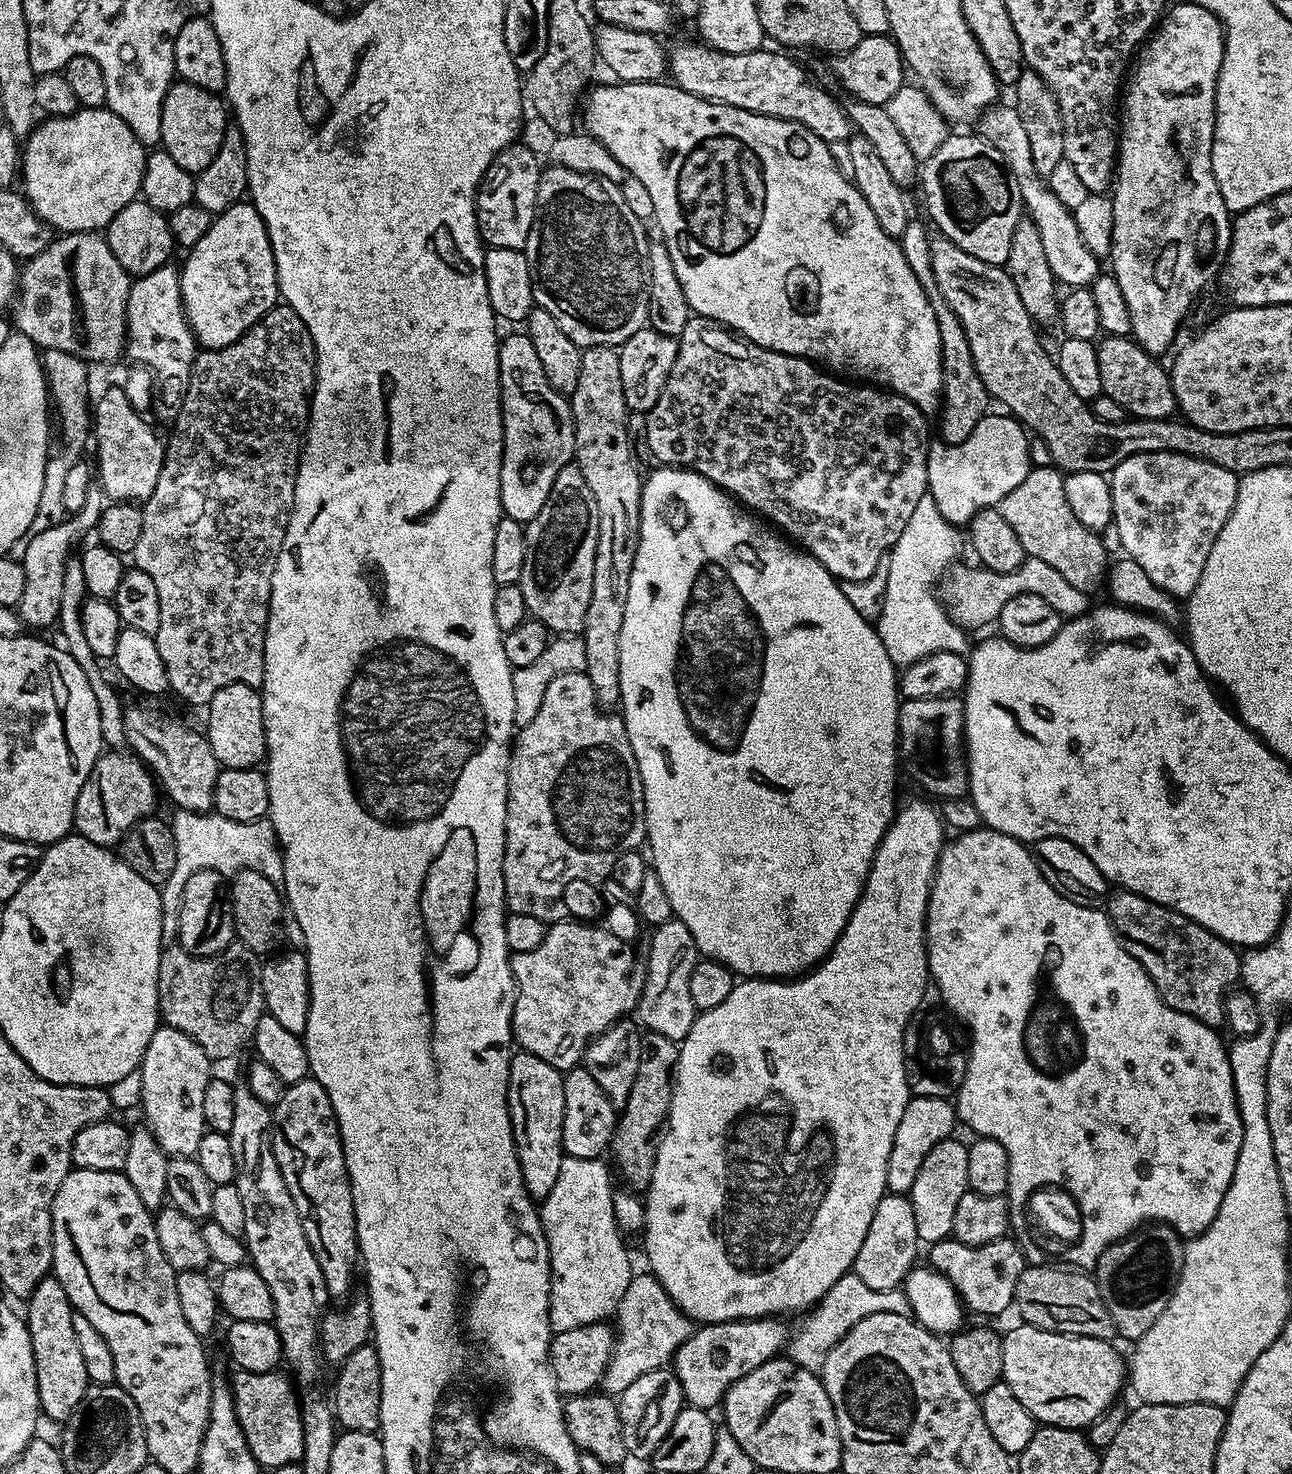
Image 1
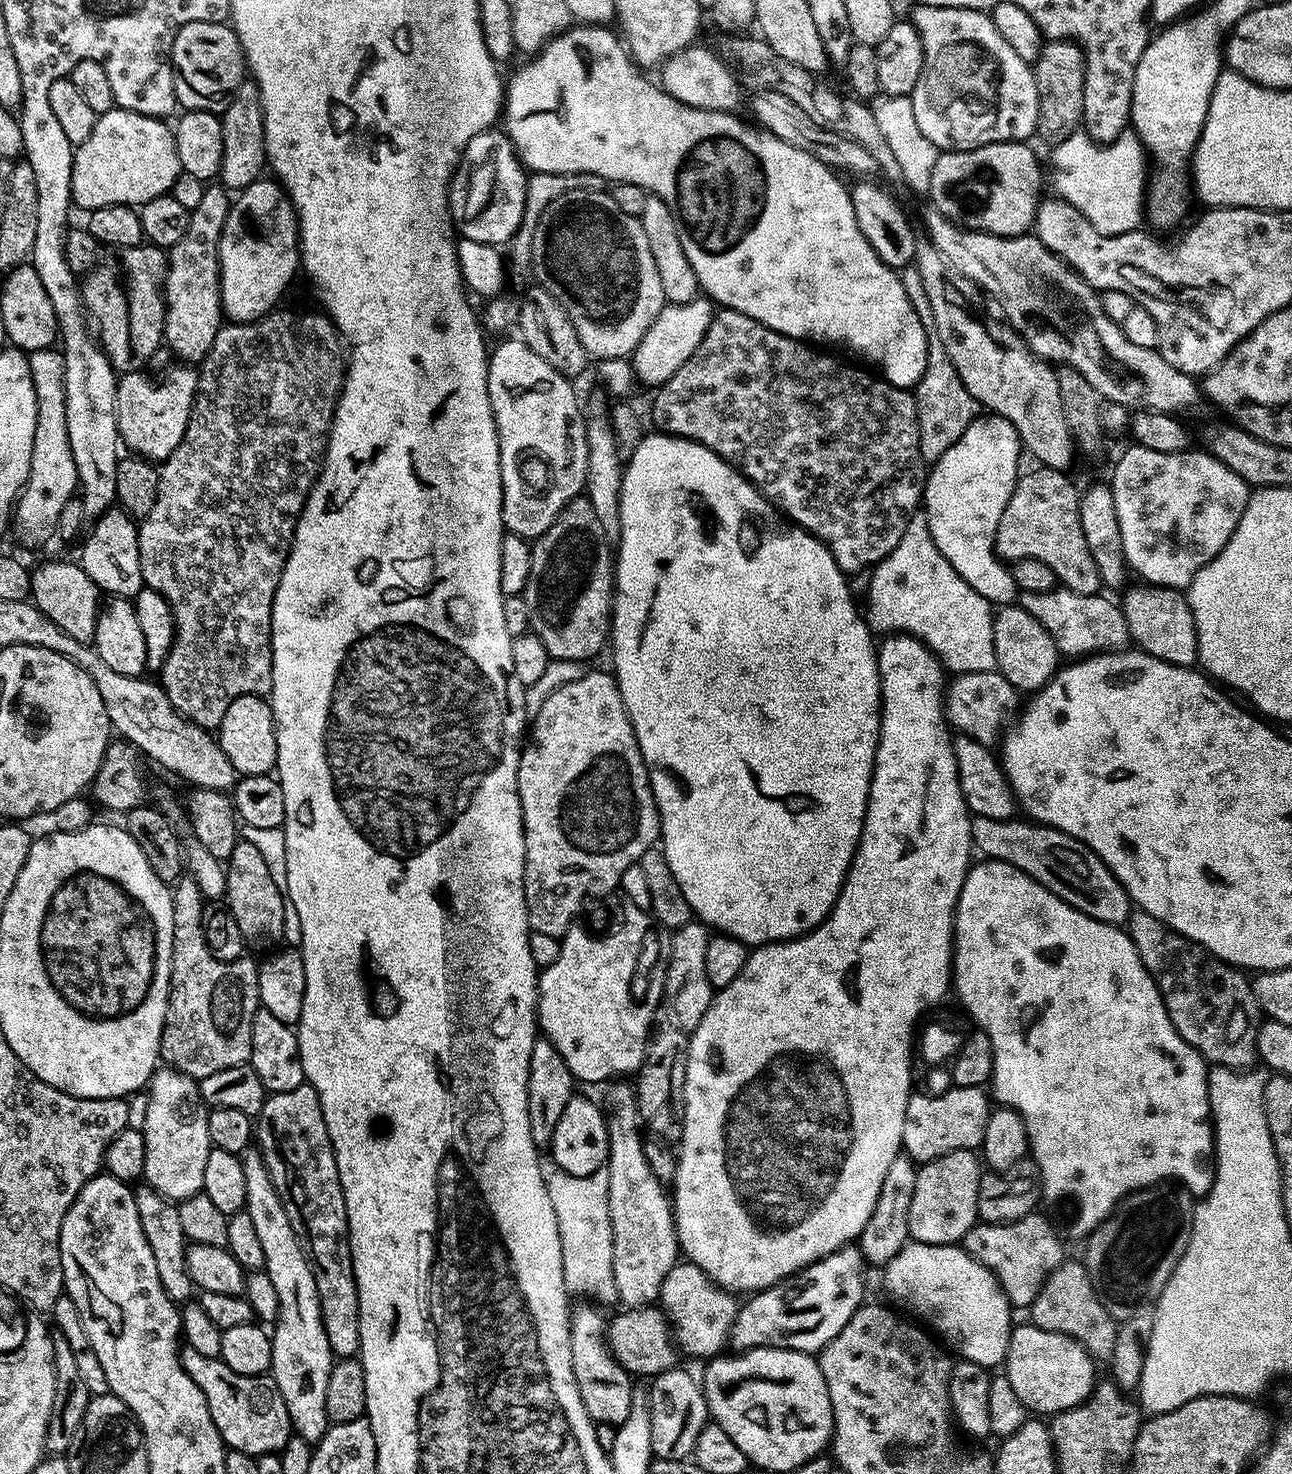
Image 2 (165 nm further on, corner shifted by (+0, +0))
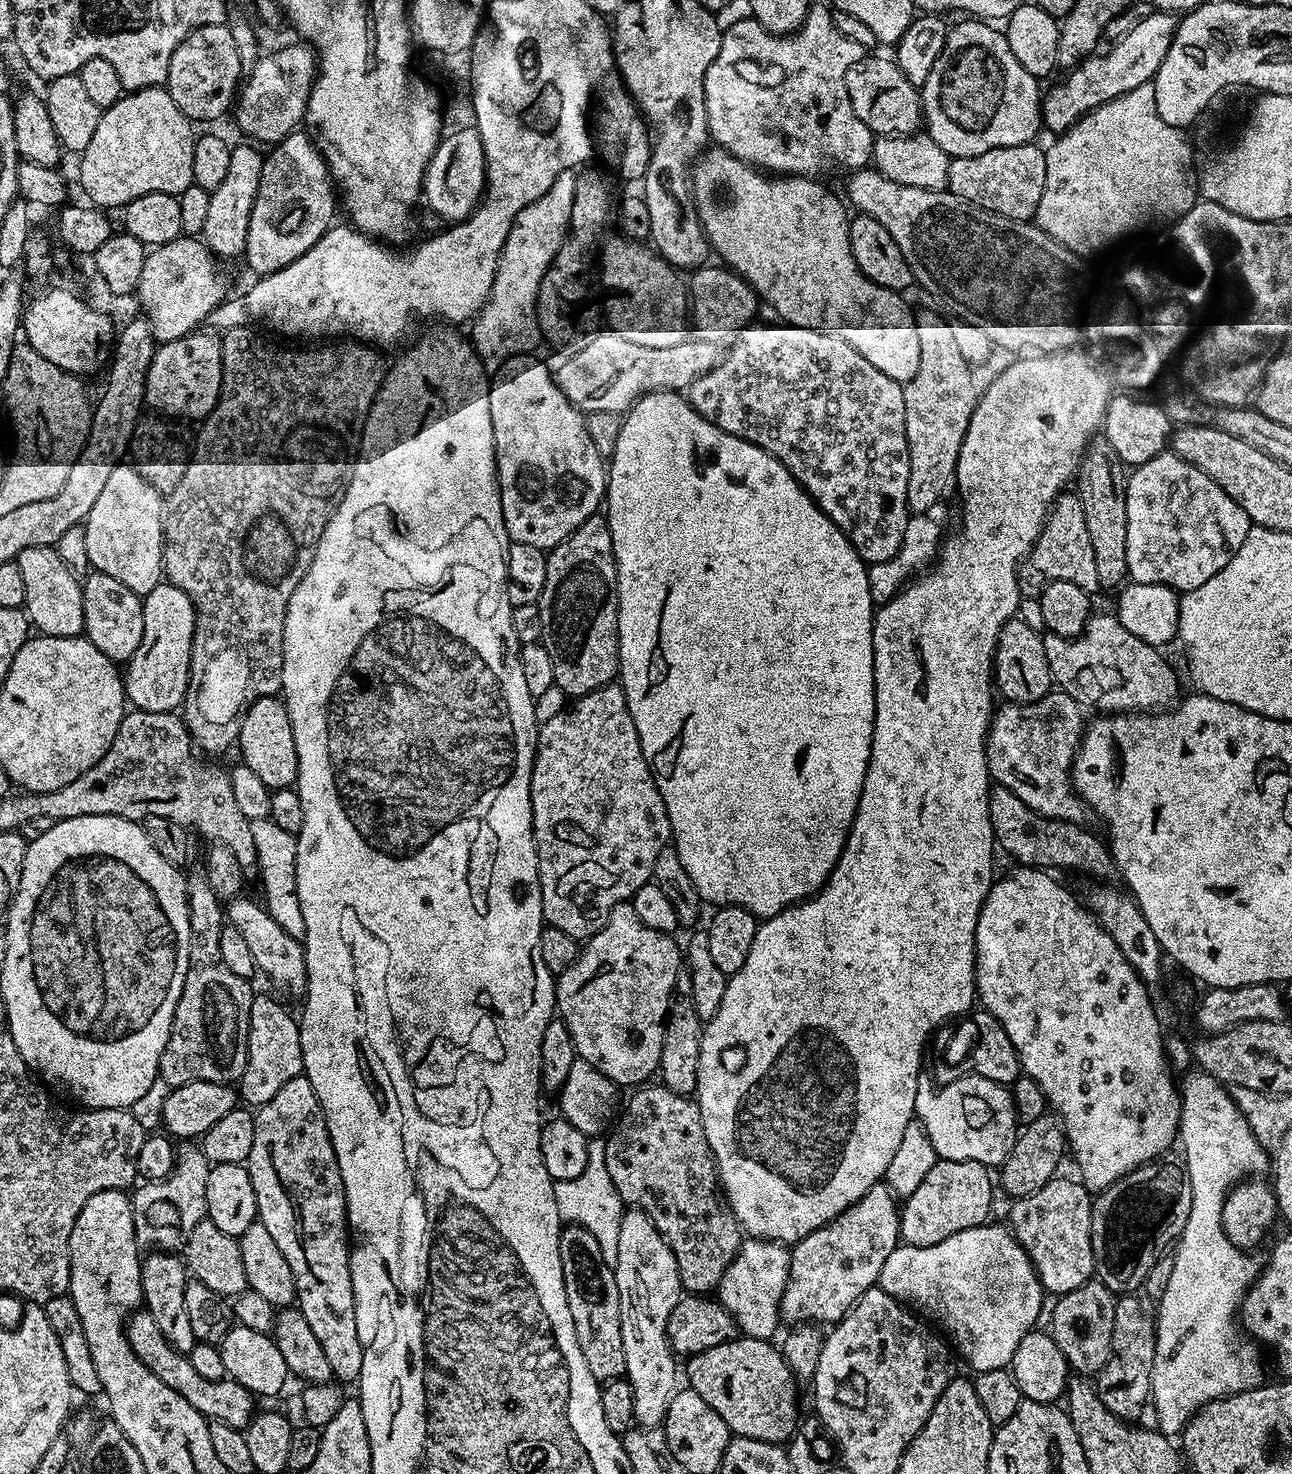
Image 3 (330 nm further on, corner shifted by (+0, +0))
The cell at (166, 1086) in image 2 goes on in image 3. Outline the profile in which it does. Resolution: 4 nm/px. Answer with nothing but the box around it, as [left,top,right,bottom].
[131,1142,209,1252]

